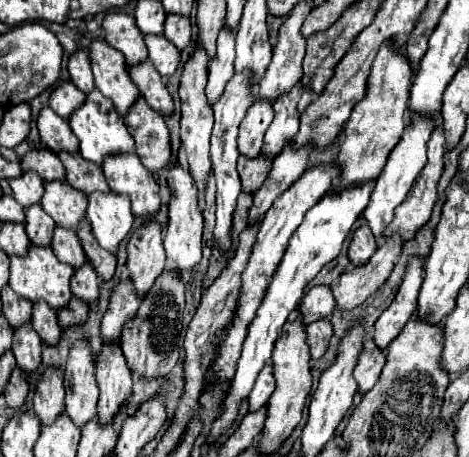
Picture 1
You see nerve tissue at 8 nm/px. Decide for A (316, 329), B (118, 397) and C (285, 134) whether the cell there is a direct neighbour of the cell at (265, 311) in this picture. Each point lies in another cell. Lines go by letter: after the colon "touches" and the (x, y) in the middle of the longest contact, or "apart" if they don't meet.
A: apart
B: apart
C: apart

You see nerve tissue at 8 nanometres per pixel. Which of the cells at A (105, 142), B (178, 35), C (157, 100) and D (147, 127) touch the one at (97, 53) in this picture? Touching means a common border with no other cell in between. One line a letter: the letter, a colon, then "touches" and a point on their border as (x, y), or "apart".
A: touches (110, 100)
B: apart
C: touches (132, 80)
D: touches (130, 106)

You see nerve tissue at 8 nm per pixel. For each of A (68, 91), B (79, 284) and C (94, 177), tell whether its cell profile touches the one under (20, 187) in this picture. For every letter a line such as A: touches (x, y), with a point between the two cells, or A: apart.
A: apart
B: apart
C: apart

